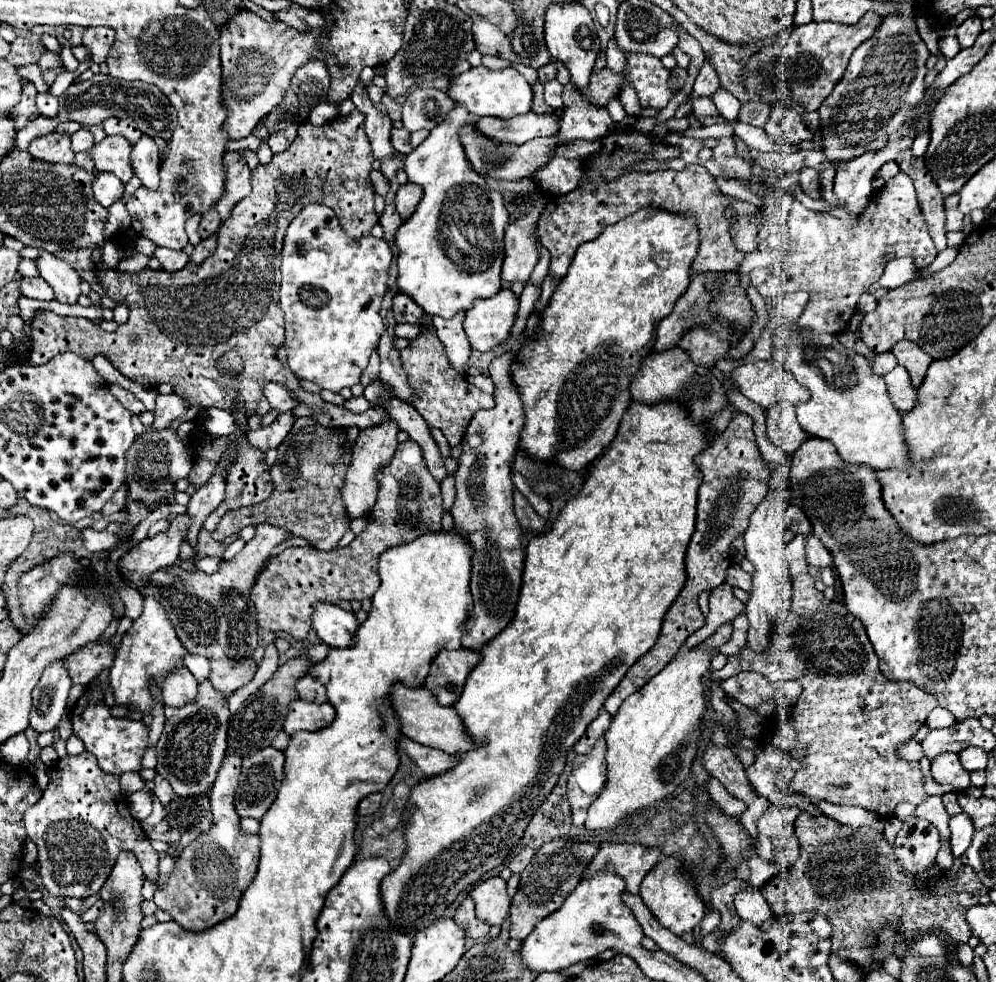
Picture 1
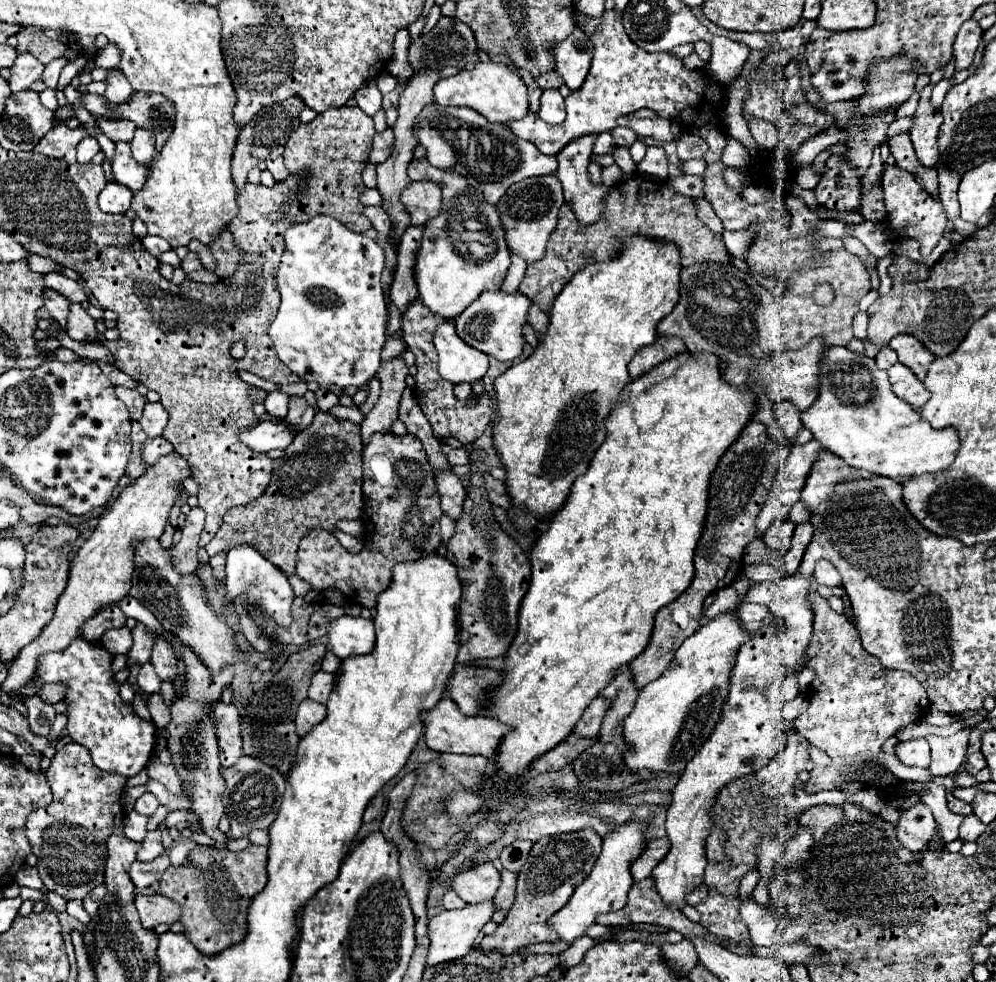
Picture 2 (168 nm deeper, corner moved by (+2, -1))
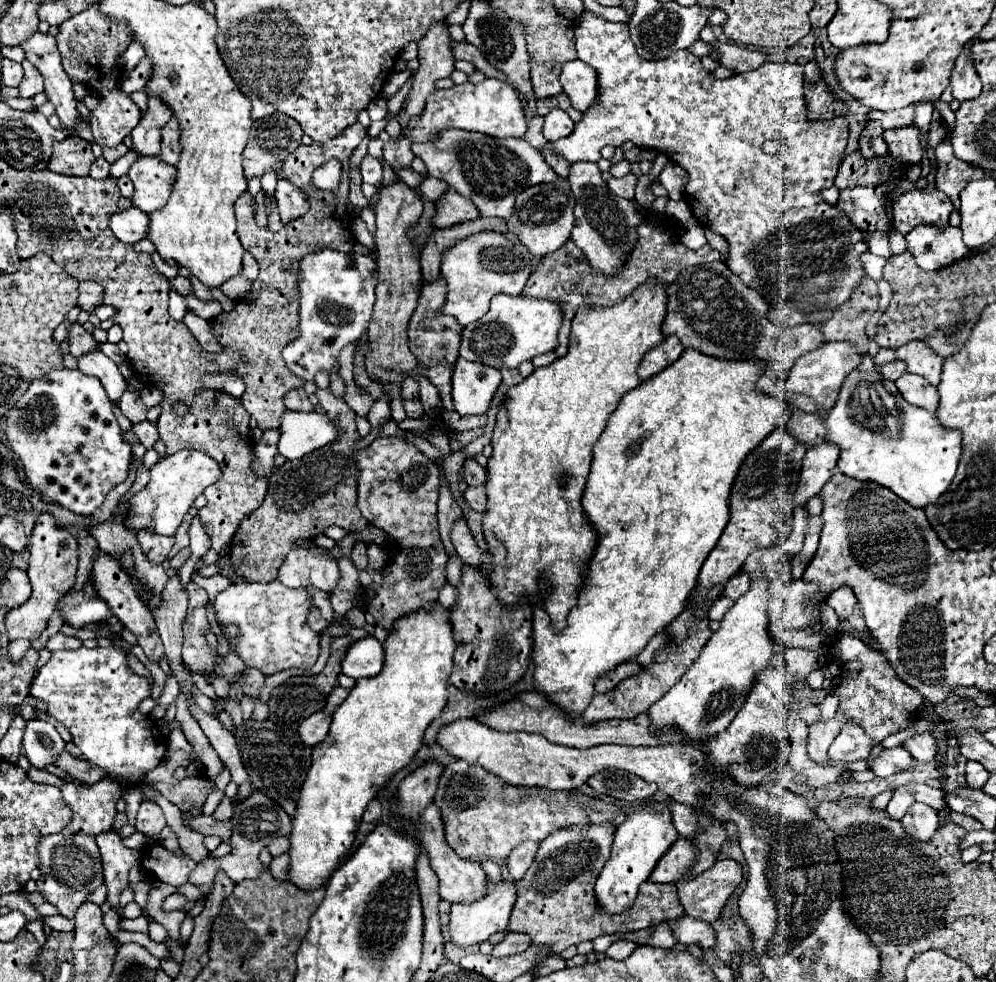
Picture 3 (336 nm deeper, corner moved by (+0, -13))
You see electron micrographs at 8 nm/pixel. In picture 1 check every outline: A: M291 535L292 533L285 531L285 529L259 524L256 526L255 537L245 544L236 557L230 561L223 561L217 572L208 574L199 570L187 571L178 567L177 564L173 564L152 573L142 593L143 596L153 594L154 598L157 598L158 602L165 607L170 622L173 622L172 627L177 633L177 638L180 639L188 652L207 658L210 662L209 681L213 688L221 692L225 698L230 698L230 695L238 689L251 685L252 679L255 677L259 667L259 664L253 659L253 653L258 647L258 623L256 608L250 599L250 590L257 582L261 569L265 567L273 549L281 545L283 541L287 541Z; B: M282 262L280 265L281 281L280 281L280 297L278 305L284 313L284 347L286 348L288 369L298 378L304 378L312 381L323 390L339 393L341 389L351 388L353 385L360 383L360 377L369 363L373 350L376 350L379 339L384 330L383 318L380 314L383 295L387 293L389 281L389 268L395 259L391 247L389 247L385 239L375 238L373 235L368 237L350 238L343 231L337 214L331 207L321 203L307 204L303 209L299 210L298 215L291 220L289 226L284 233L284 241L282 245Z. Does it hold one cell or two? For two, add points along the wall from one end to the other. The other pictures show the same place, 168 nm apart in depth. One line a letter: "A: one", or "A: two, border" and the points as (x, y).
A: one
B: one

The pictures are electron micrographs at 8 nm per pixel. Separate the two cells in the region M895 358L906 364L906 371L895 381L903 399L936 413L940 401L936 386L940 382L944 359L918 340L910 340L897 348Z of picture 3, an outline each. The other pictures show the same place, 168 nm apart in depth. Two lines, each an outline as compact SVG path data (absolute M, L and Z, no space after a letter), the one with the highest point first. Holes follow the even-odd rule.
M910 340L895 350L895 358L906 364L906 371L910 374L925 378L935 387L939 385L944 359L927 344Z
M905 371L895 381L895 386L907 403L924 408L925 411L936 413L940 401L939 393L937 387L929 384L925 378Z

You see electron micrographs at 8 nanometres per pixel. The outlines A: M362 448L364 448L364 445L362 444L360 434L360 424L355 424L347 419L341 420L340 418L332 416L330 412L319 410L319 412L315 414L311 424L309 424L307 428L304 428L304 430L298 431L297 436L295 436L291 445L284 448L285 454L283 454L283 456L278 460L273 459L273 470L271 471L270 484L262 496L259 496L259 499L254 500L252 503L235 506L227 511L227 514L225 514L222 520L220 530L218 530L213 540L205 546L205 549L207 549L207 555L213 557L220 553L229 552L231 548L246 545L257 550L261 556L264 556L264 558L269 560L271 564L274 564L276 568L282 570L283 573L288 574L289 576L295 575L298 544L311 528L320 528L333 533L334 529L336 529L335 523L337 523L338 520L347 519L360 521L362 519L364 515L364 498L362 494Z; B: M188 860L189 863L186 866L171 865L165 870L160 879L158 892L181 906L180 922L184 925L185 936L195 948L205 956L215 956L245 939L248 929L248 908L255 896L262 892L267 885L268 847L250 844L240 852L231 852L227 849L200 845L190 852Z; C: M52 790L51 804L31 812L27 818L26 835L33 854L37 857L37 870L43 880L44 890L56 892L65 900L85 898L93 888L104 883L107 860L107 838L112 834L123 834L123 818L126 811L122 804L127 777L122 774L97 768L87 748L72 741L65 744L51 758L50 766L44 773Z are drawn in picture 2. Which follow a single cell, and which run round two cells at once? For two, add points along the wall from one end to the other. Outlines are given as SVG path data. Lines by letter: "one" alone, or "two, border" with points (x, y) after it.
A: one
B: one
C: one

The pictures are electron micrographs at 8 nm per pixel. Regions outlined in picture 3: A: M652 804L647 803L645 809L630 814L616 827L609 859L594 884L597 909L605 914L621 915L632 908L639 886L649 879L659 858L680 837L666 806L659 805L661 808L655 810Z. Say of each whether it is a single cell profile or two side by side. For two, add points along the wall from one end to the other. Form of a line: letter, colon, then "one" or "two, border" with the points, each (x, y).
A: one

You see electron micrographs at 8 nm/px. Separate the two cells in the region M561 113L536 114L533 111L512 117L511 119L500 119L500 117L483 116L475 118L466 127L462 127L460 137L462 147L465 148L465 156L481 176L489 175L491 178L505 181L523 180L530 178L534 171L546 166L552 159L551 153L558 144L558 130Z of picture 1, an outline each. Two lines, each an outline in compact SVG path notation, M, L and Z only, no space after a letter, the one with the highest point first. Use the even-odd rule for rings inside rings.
M533 111L512 117L483 116L472 121L473 127L480 135L488 136L499 144L522 145L540 137L550 137L559 130L561 113L536 114Z
M472 121L466 127L462 127L460 137L462 147L465 148L465 156L473 166L474 171L478 171L481 176L489 175L491 178L505 181L530 178L534 171L540 170L552 159L551 153L558 144L558 132L555 132L550 137L540 137L527 141L522 145L499 144L492 141L492 139L488 139L488 136L480 135L480 132L476 132Z

